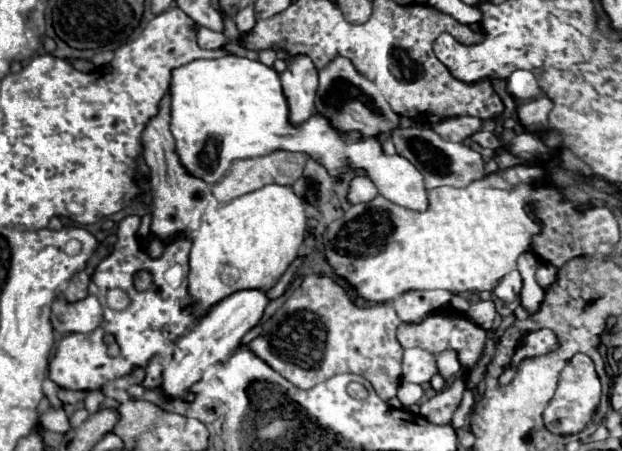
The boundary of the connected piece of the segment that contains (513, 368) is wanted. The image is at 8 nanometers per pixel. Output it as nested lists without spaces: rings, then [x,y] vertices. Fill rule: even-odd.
[[[538,329],[534,333],[528,333],[522,343],[516,347],[516,355],[512,357],[510,365],[506,367],[506,371],[500,375],[500,383],[502,385],[508,385],[512,379],[514,379],[514,373],[518,371],[518,365],[526,359],[532,359],[532,357],[540,357],[540,355],[546,355],[550,351],[558,349],[558,337],[554,331],[550,329]]]

